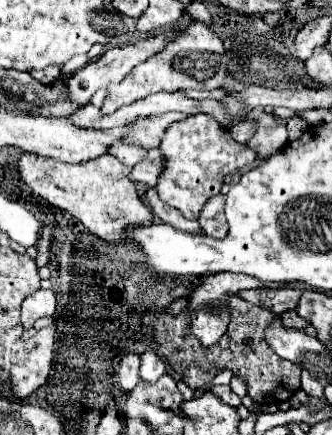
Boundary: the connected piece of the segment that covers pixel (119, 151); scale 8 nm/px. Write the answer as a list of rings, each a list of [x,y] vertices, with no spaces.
[[[116,143],[116,147],[112,147],[108,153],[114,155],[116,159],[120,159],[128,167],[134,167],[138,161],[142,161],[146,157],[146,149],[144,147],[126,145],[126,143]]]

